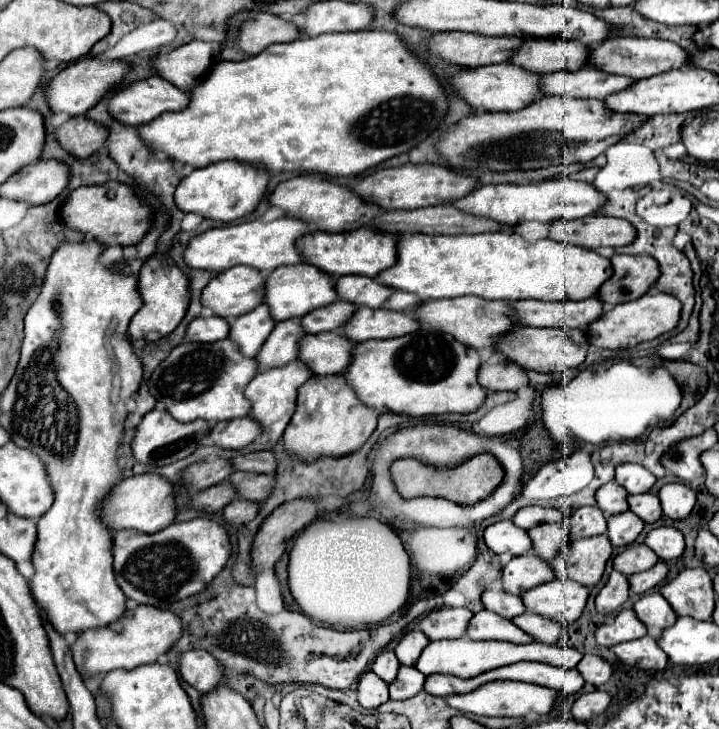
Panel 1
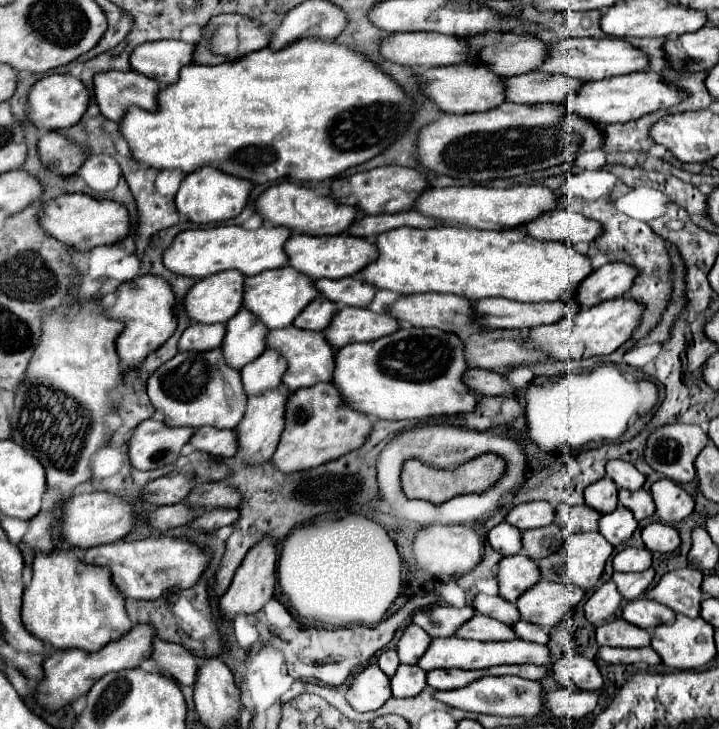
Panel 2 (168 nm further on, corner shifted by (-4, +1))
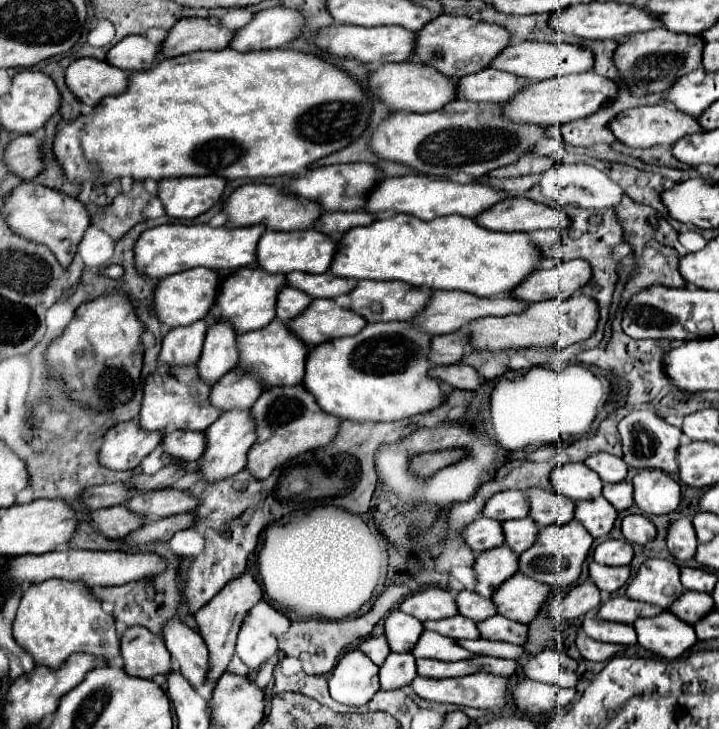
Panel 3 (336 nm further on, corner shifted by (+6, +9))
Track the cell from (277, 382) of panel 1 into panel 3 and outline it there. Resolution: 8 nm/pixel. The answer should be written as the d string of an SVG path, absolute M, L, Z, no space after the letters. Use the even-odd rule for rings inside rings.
M248 410L222 412L222 416L210 428L206 428L204 434L208 442L208 448L200 460L200 472L204 480L222 480L246 468L248 450L252 448L252 442L256 442L256 430L252 430L252 418L248 418Z

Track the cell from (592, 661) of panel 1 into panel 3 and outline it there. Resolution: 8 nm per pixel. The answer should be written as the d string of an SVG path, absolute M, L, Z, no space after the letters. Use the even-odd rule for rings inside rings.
M544 650L528 660L524 672L528 678L538 682L556 684L562 688L574 688L578 684L576 668L578 662L572 656L556 650Z

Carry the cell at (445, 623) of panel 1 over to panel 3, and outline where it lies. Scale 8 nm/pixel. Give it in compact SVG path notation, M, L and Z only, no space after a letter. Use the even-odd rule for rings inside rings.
M426 588L416 592L400 604L400 610L418 618L420 622L442 620L458 614L456 598L448 588Z

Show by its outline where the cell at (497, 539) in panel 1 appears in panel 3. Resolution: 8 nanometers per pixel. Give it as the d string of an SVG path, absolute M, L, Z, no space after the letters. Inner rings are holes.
M484 516L478 518L478 520L474 520L472 524L468 524L468 528L464 528L462 536L466 538L466 542L470 544L470 548L476 554L504 544L502 522L496 522L496 520L484 518Z

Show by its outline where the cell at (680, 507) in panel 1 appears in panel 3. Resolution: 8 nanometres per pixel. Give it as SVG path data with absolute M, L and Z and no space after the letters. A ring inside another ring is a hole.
M640 470L634 480L636 506L652 514L670 514L680 504L680 484L660 470Z

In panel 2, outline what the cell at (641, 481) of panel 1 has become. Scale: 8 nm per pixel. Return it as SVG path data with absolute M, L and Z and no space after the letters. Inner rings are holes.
M624 460L608 462L606 474L608 474L608 478L614 480L614 484L618 488L626 488L626 490L640 490L646 480L644 474L640 474L630 462L624 462Z

